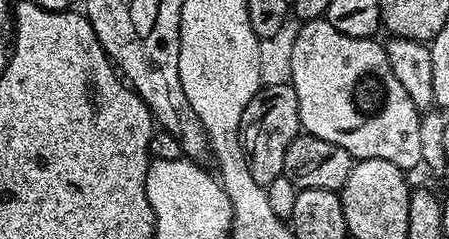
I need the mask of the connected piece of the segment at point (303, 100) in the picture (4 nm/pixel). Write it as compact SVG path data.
M327 19L306 21L299 27L301 28L300 34L293 39L292 50L288 53L288 69L292 72L290 84L294 87L294 95L298 95L298 115L300 116L301 130L305 134L318 139L326 139L326 143L338 143L338 147L342 147L353 159L362 161L366 159L386 159L405 171L411 171L415 165L419 166L422 162L422 138L418 136L418 131L420 130L422 113L421 110L414 107L414 103L410 103L410 95L406 95L406 90L403 89L402 83L398 83L394 71L390 71L390 59L386 55L384 45L376 39L342 35L338 31L334 31L334 27L330 27Z

